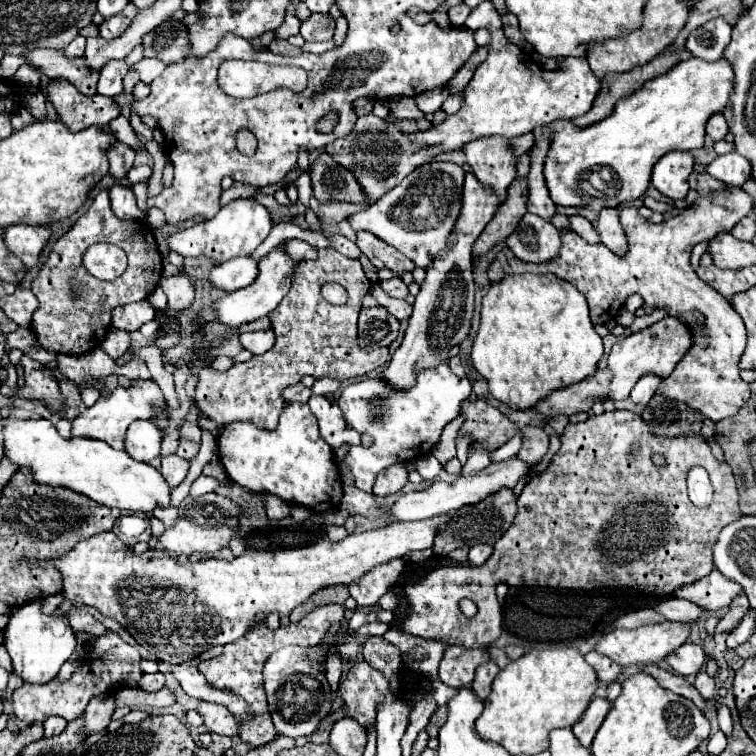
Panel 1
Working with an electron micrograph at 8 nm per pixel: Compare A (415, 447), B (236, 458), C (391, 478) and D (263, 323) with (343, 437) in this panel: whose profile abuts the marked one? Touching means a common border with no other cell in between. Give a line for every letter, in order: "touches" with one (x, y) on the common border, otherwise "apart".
A: touches (345, 420)
B: touches (319, 428)
C: apart
D: apart

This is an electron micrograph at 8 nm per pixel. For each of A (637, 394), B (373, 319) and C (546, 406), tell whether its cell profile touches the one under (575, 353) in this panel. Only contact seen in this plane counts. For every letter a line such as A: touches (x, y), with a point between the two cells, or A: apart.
A: apart
B: apart
C: touches (566, 387)

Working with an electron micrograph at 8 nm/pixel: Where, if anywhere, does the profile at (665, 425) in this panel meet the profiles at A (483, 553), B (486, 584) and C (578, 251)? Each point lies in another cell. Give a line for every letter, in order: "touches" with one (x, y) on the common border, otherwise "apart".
A: apart
B: touches (670, 436)
C: touches (687, 405)

